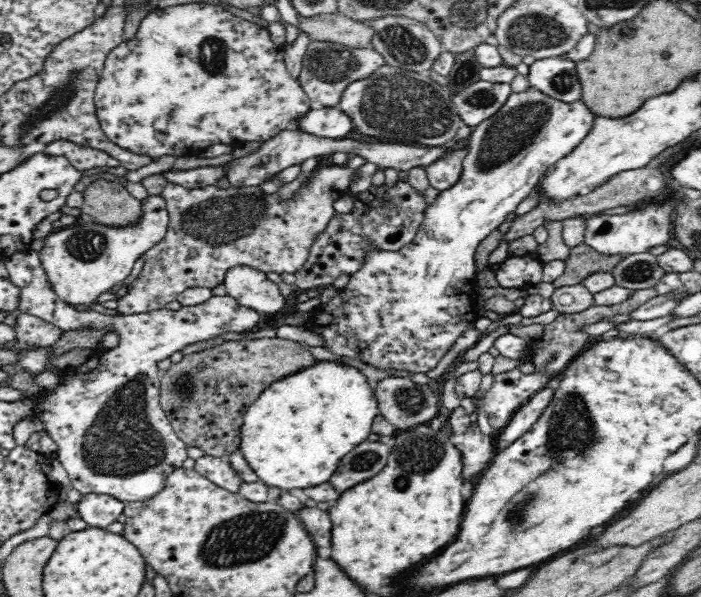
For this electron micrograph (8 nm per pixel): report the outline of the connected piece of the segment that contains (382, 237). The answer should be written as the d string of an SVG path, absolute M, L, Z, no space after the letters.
M398 180L393 186L370 185L360 193L352 194L354 208L348 214L336 213L322 234L316 236L310 247L308 260L295 272L295 284L306 291L332 285L342 273L352 274L360 270L364 258L370 250L395 251L414 240L423 221L425 210L430 203L424 200L422 192L408 181Z

